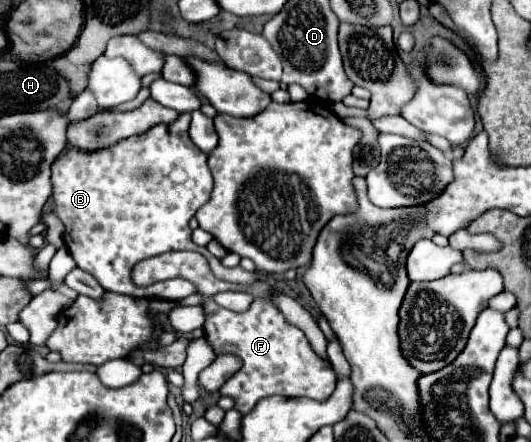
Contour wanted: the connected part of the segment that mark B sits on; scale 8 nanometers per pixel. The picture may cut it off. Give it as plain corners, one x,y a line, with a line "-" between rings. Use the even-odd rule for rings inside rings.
181,114
173,124
159,124
147,134
131,136
101,152
69,148
51,166
53,212
65,226
65,246
77,266
93,274
105,290
163,300
181,300
195,294
195,284
187,280
155,282
147,288
133,284
133,264
171,250
201,252
209,260
213,274
225,282
251,286
259,280
255,272
245,272
241,266
221,266
207,248
191,240
189,220
211,198
213,176
207,166
207,154
195,148
187,134
189,120
189,114

